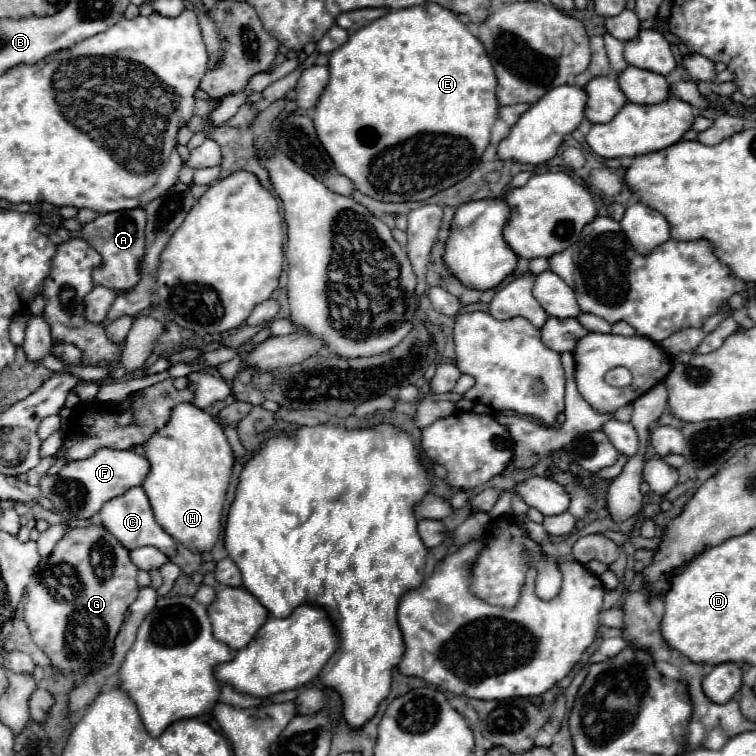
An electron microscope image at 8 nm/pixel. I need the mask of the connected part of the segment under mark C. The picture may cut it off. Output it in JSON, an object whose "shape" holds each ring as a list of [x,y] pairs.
{"shape":[[[131,487],[127,493],[109,499],[101,507],[101,513],[97,517],[109,529],[109,533],[113,533],[129,551],[153,545],[169,557],[177,555],[177,541],[169,533],[165,533],[165,529],[155,521],[149,499],[147,499],[147,493],[143,491],[143,487]]]}

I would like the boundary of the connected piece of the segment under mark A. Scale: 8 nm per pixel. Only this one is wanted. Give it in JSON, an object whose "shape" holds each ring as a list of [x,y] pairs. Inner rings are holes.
{"shape":[[[131,209],[125,213],[105,213],[81,229],[81,237],[101,255],[101,265],[93,269],[93,283],[113,289],[117,293],[129,293],[141,279],[141,259],[145,257],[145,211]]]}

